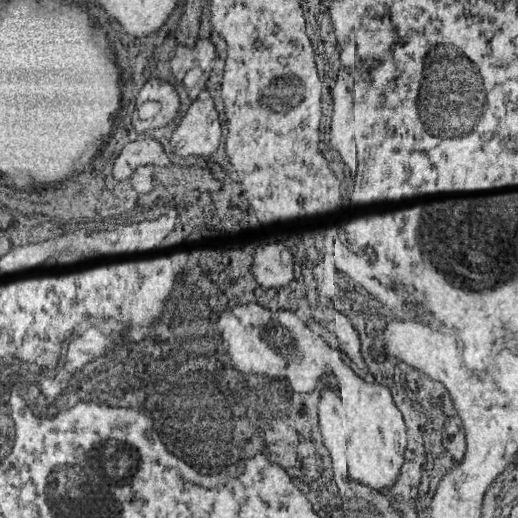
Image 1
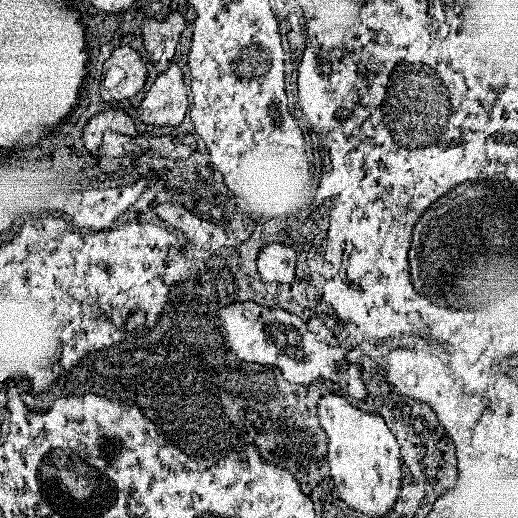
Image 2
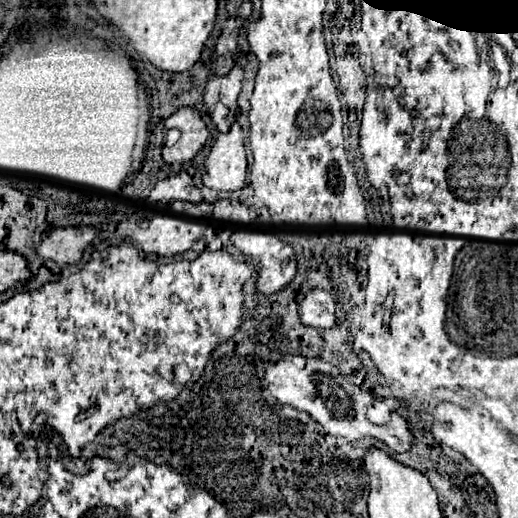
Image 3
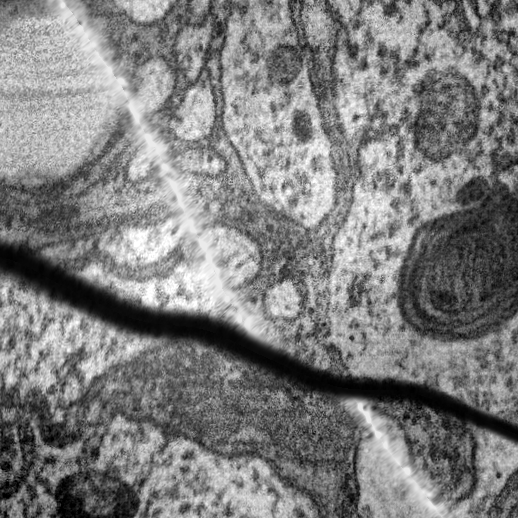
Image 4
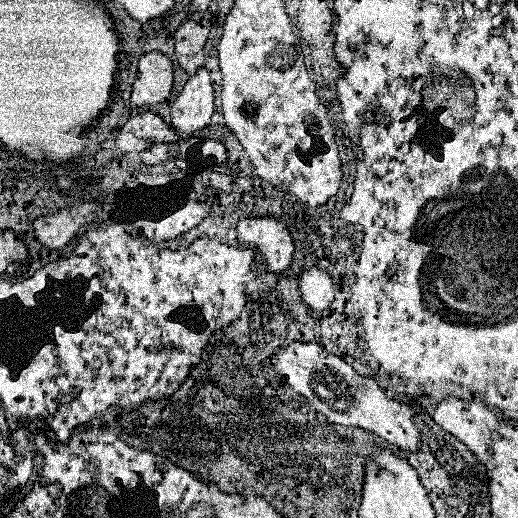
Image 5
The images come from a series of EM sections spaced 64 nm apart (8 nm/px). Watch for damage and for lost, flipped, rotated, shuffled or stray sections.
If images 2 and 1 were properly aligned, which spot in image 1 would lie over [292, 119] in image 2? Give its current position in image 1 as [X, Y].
[329, 156]

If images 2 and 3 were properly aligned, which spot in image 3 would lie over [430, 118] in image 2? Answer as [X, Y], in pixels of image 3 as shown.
[489, 168]

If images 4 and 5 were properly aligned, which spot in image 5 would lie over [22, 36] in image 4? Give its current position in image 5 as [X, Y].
[9, 9]

